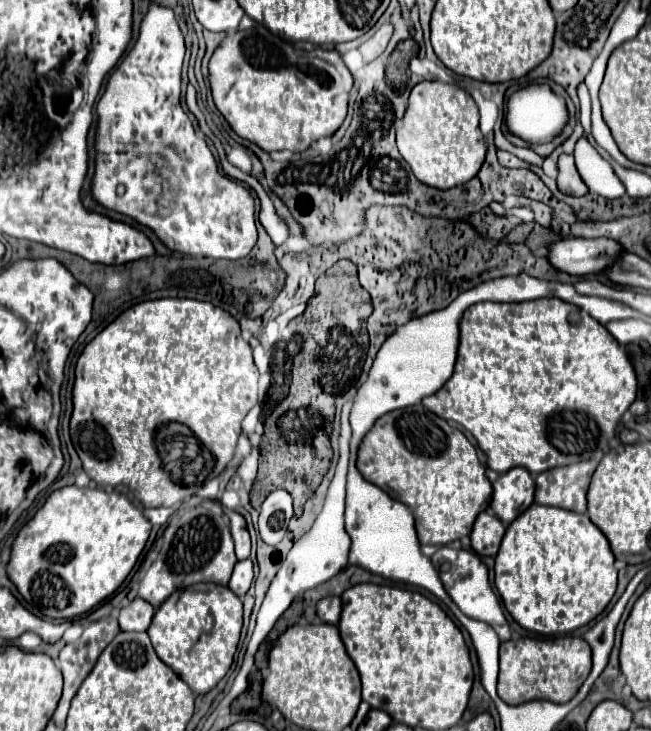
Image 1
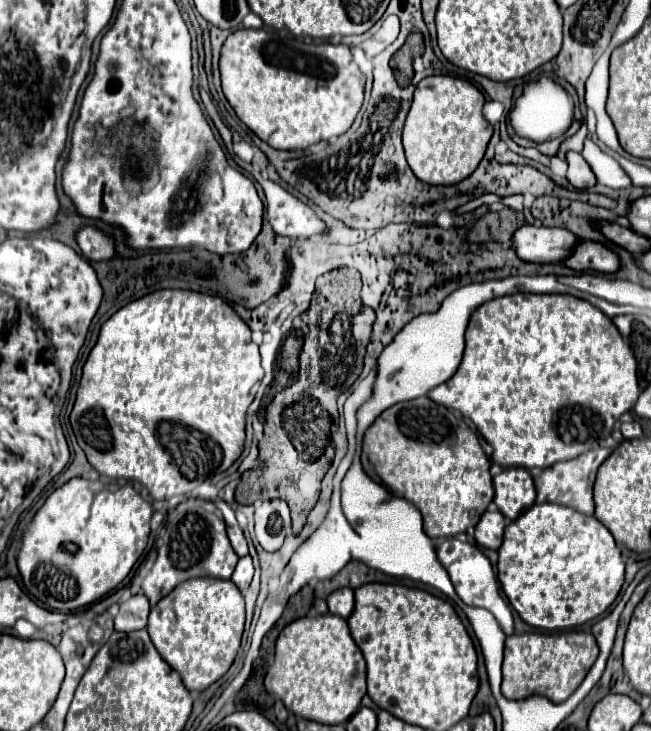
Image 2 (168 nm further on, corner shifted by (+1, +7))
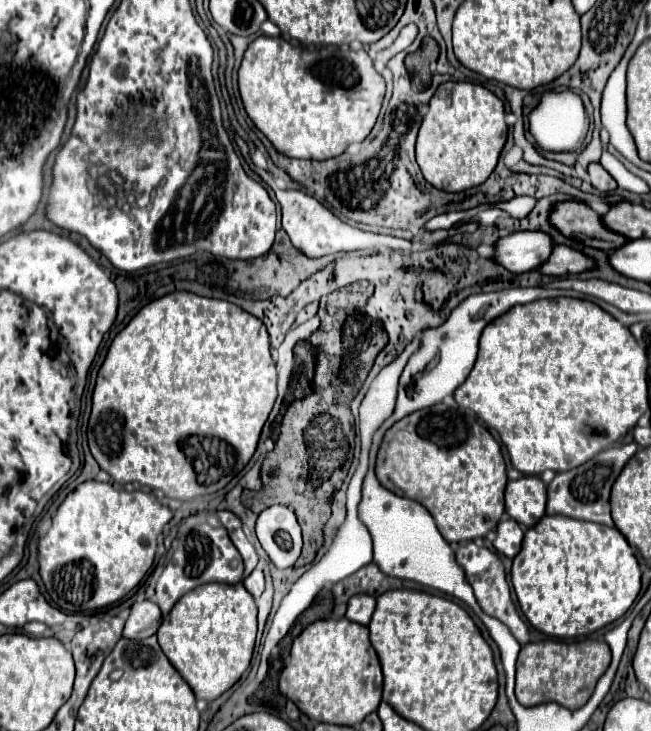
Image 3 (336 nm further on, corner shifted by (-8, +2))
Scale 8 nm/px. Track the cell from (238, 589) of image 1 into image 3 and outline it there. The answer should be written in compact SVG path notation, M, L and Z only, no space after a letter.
M254 568L254 572L250 576L246 576L242 584L258 600L260 594L262 594L262 590L264 590L264 574L262 574L262 570L260 568Z

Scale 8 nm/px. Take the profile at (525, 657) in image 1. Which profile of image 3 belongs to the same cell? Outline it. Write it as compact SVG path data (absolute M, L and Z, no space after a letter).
M542 640L522 646L516 662L516 698L522 706L538 706L542 702L558 702L568 710L576 710L594 692L598 678L610 664L610 648L598 640Z

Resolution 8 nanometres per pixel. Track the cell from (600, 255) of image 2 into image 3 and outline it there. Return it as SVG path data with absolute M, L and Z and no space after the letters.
M554 246L550 260L540 266L540 272L552 276L570 276L586 272L590 268L594 268L594 262L584 252L570 246Z

